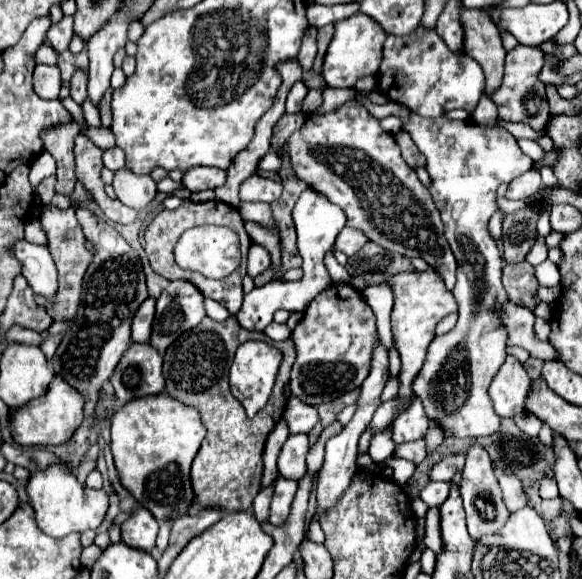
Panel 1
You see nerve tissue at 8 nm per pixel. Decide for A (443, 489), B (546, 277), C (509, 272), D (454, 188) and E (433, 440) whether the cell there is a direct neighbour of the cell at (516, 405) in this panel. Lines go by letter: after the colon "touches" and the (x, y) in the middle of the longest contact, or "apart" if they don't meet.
A: apart
B: apart
C: apart
D: touches (489, 386)
E: apart

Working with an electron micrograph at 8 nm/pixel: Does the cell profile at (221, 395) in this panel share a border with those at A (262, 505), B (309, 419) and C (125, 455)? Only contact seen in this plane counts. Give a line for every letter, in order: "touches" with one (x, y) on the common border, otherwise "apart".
A: touches (254, 498)
B: touches (284, 408)
C: touches (200, 445)

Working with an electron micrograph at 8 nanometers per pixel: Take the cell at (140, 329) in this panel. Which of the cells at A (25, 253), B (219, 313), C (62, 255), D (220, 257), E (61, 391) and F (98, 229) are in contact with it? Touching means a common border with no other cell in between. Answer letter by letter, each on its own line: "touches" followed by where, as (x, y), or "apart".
A: apart
B: apart
C: apart
D: apart
E: apart
F: touches (133, 319)

